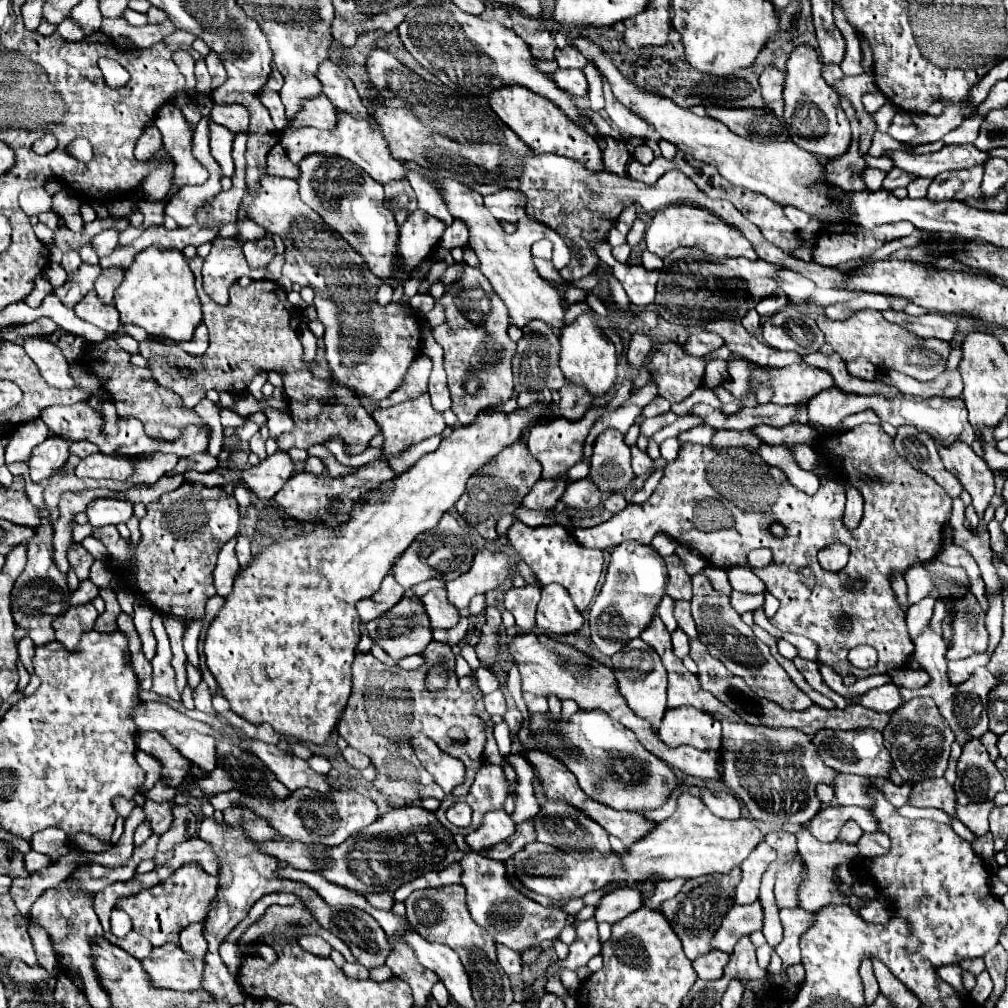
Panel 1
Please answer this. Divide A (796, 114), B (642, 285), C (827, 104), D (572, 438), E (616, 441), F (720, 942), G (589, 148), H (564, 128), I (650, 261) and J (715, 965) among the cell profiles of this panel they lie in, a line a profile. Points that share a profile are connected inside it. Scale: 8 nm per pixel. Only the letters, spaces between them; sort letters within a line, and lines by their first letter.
A C
B
D
E
F
G H
I
J

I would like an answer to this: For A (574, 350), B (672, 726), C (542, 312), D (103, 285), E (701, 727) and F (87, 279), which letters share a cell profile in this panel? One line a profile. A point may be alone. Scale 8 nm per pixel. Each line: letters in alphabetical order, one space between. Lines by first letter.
A
B E
C
D
F

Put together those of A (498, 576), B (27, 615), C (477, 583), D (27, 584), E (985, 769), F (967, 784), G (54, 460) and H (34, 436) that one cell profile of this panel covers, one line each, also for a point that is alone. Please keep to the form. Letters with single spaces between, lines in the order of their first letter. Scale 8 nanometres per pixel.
A C
B D
E F
G
H

